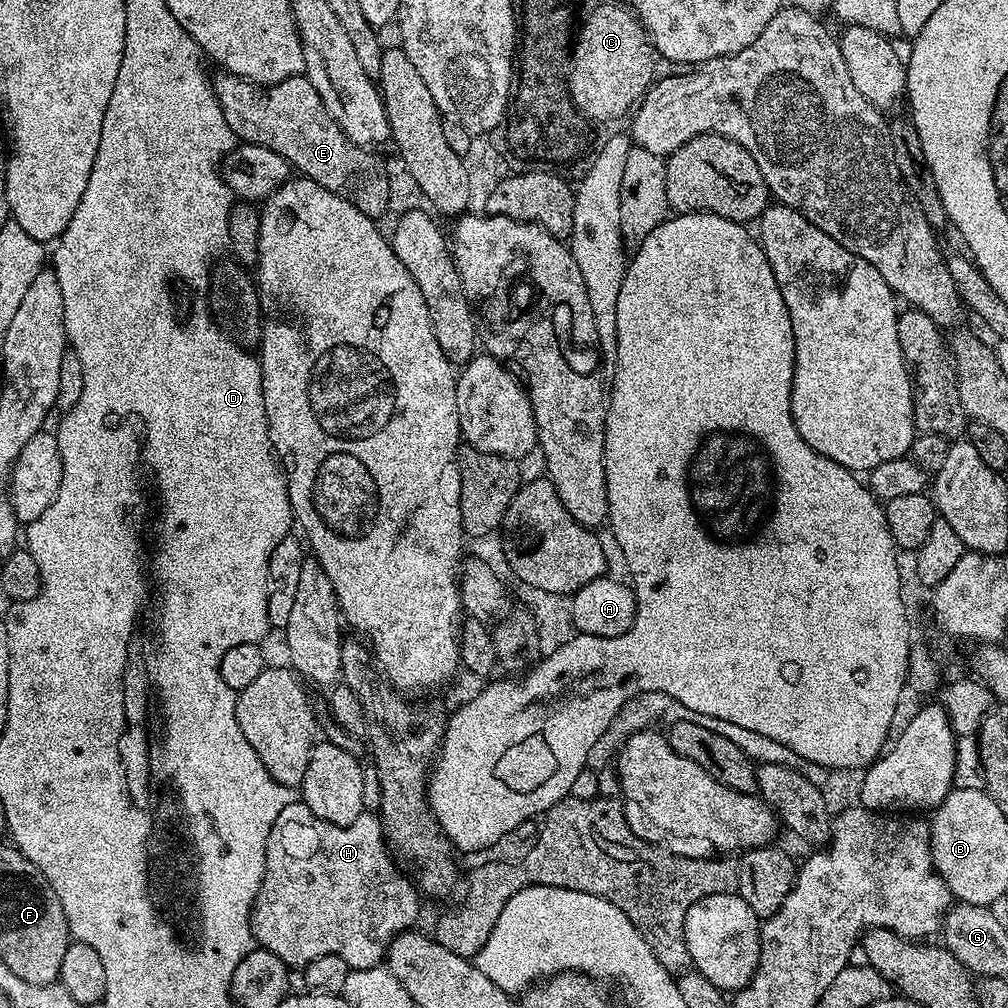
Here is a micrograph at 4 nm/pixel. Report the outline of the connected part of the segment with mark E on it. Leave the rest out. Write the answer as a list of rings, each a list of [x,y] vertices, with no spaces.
[[[220,74],[220,77],[215,77],[214,91],[226,122],[243,143],[257,144],[280,154],[301,177],[318,182],[318,186],[346,198],[346,202],[362,210],[362,214],[373,218],[381,218],[380,216],[387,214],[392,192],[388,189],[388,172],[384,169],[383,162],[372,153],[375,151],[350,142],[346,134],[342,134],[338,122],[330,118],[322,98],[318,98],[318,90],[314,90],[307,76],[291,76],[277,84],[265,86],[253,84],[240,76]]]

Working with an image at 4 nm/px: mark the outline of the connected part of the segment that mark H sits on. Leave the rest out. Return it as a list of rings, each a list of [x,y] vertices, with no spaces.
[[[297,802],[286,806],[286,810],[278,814],[270,830],[270,838],[266,842],[264,877],[260,883],[256,900],[252,903],[250,923],[255,943],[270,951],[271,954],[276,954],[289,969],[303,970],[310,962],[314,962],[314,958],[322,958],[322,954],[338,954],[338,958],[347,962],[349,969],[374,968],[387,957],[388,948],[392,945],[393,940],[415,925],[412,923],[420,916],[420,900],[422,901],[422,896],[415,883],[401,871],[396,861],[393,860],[392,853],[388,851],[379,815],[365,814],[346,826],[338,826],[318,818],[303,802]]]

